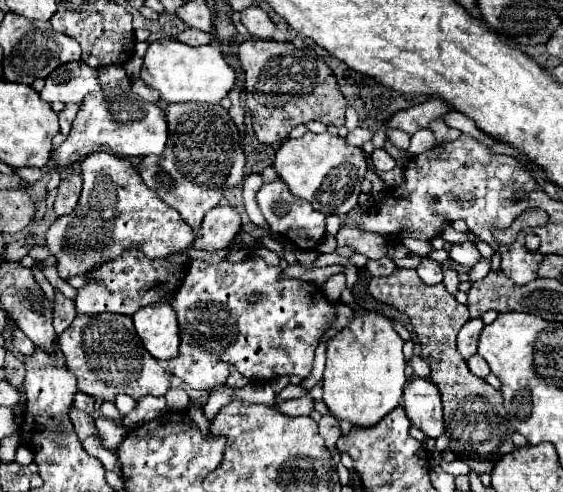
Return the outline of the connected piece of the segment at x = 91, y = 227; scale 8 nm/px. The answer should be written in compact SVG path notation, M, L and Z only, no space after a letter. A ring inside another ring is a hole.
M93 152L81 162L81 176L83 176L83 190L79 204L73 214L65 218L57 218L47 232L47 248L57 256L57 268L61 268L61 278L67 280L71 276L85 274L93 268L93 264L101 264L103 260L117 258L127 248L139 248L147 258L167 258L179 250L185 250L193 244L195 232L189 224L185 224L179 212L167 206L153 190L145 186L139 178L139 172L131 166L131 162L113 156L111 152Z

